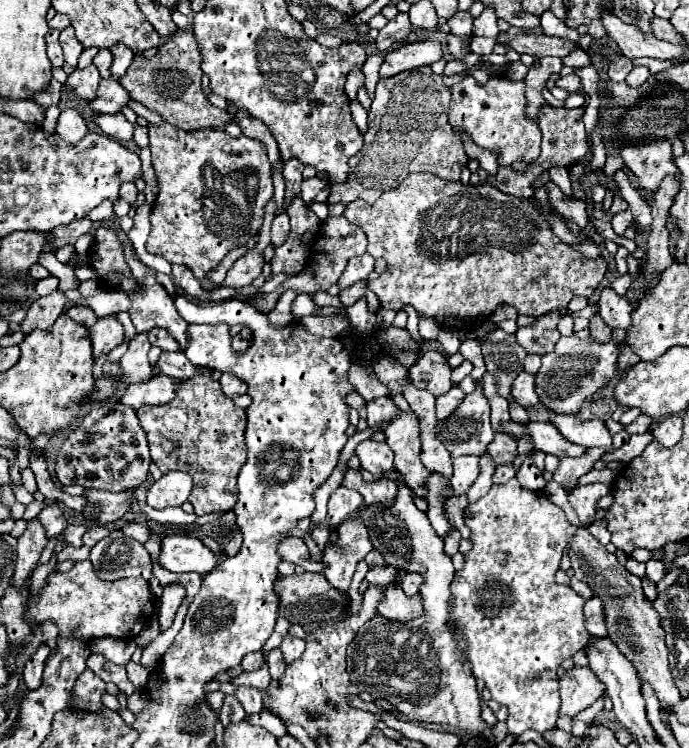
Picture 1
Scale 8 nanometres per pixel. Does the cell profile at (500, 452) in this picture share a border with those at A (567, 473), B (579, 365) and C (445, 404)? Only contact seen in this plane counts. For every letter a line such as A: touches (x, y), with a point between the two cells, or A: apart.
A: apart
B: apart
C: apart

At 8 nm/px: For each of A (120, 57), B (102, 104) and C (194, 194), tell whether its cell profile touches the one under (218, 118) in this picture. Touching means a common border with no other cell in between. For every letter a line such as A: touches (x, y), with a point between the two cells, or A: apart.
A: touches (127, 69)
B: touches (125, 90)
C: touches (193, 129)

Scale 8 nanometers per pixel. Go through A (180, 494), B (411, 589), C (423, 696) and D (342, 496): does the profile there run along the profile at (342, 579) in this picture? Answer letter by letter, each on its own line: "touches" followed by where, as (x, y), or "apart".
A: apart
B: apart
C: touches (367, 528)
D: touches (348, 516)

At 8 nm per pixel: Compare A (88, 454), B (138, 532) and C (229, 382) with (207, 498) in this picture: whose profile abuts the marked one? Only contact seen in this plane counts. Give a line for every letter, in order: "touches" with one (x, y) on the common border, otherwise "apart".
A: touches (145, 435)
B: apart
C: touches (223, 391)

